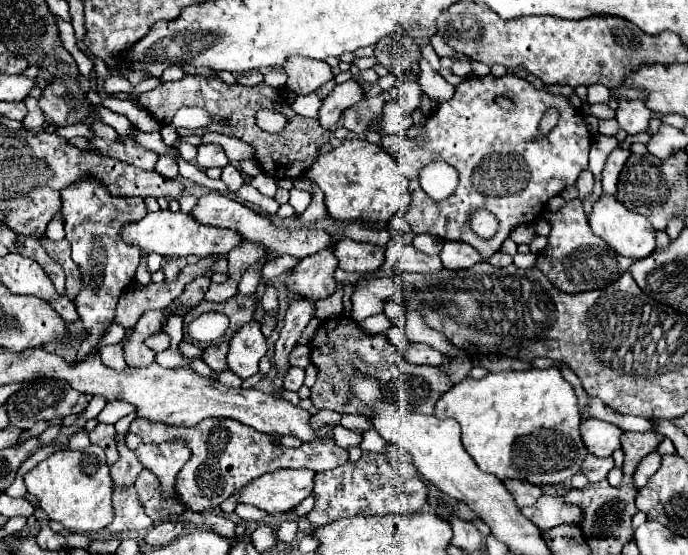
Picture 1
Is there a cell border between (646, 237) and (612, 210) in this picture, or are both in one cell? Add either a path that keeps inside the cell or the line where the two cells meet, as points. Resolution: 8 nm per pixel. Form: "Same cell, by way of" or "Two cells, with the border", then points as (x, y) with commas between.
Same cell, by way of (625, 231)

